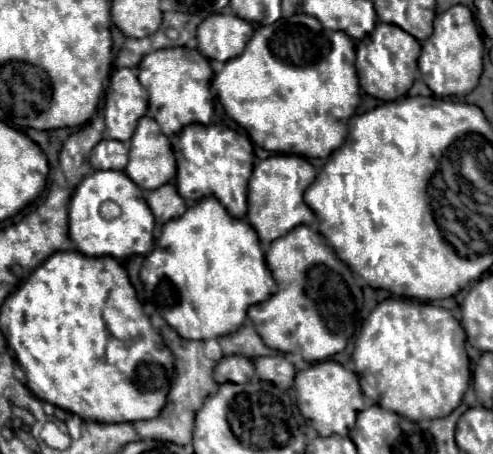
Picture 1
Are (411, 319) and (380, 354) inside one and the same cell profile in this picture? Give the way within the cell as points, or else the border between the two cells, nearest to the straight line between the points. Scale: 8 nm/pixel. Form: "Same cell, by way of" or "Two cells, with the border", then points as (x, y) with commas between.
Same cell, by way of (406, 334), (376, 347)

